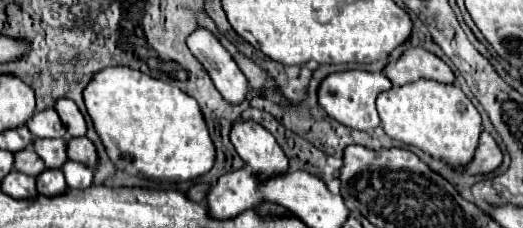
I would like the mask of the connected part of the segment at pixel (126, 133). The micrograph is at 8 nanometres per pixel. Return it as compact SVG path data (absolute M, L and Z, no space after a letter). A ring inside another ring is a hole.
M115 66L115 68L105 68L99 74L95 74L93 82L83 92L87 112L93 120L95 132L99 134L111 162L117 166L117 170L133 174L133 170L141 172L147 178L155 180L169 180L169 182L187 182L195 180L203 174L207 174L213 164L215 164L215 146L211 142L207 122L203 118L203 112L199 104L181 92L175 86L169 86L161 80L149 78L147 74L125 68L125 66Z

